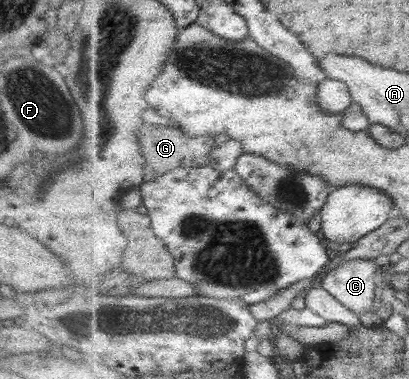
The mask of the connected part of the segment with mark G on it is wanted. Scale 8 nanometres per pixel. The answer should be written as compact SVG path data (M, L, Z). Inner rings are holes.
M151 123L139 126L139 145L141 153L145 158L145 181L153 179L169 172L170 170L181 167L200 167L211 164L209 153L213 149L213 137L199 136L193 137L175 126L152 125Z

